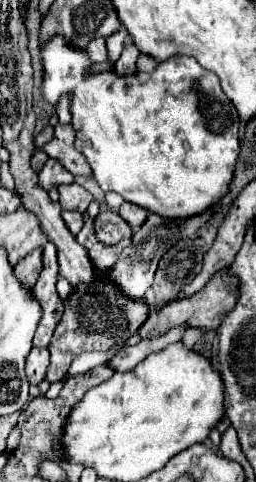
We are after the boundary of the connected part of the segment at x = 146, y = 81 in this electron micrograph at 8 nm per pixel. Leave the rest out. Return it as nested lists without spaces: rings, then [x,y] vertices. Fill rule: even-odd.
[[[53,35],[49,39],[49,43],[41,43],[41,65],[43,65],[43,99],[47,103],[51,103],[53,107],[57,107],[61,93],[69,97],[71,101],[71,115],[73,115],[73,129],[75,129],[75,147],[77,151],[81,151],[85,155],[85,159],[89,161],[91,169],[93,169],[93,177],[97,179],[99,187],[103,191],[115,191],[119,193],[125,201],[139,205],[143,209],[147,209],[149,213],[167,217],[167,219],[189,219],[195,215],[203,215],[207,211],[211,211],[227,193],[229,193],[229,183],[233,179],[235,173],[235,165],[239,159],[239,117],[237,117],[237,109],[233,107],[233,103],[229,101],[229,97],[223,93],[219,77],[207,69],[203,69],[193,57],[173,57],[167,59],[165,63],[159,63],[155,71],[151,73],[135,73],[131,77],[119,77],[115,71],[101,71],[101,73],[87,73],[87,67],[93,67],[93,61],[89,59],[85,49],[75,49],[71,47],[65,37],[61,35]]]

